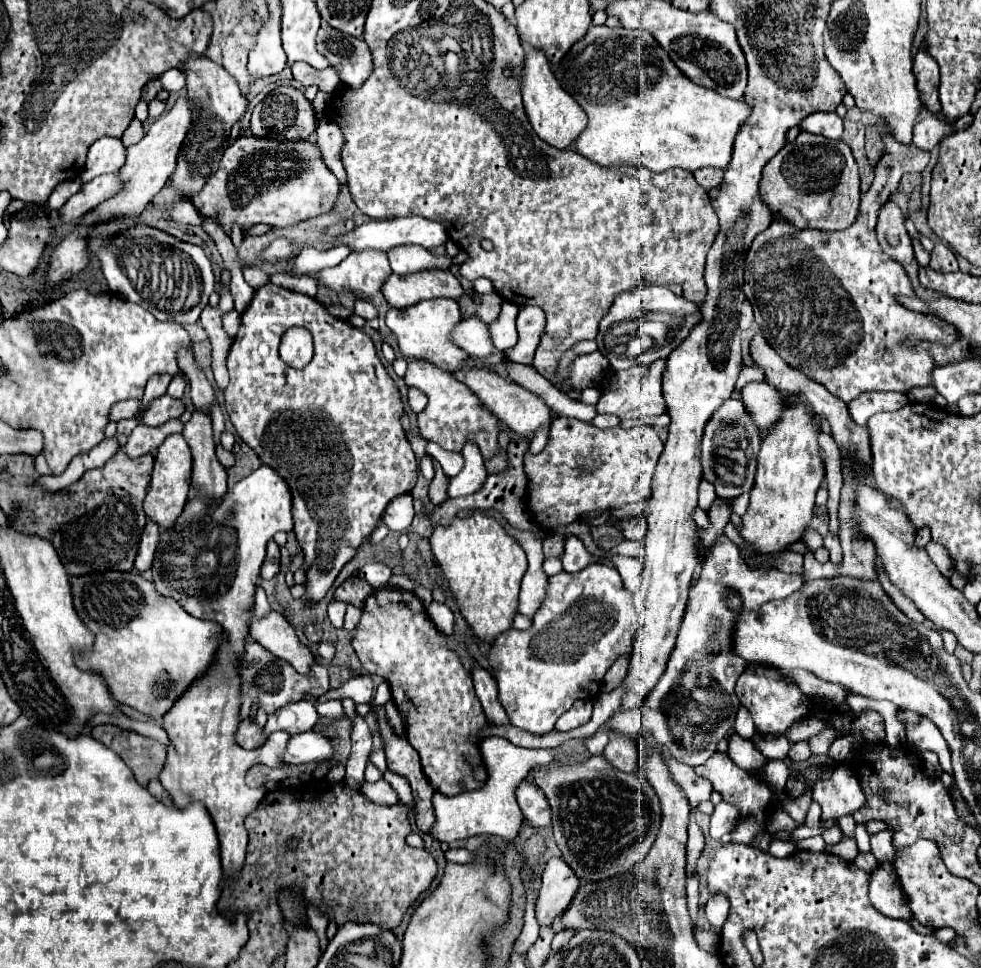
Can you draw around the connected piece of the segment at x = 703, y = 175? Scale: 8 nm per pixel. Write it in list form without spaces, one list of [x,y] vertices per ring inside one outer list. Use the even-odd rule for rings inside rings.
[[[707,167],[707,169],[699,169],[699,171],[695,171],[693,175],[695,175],[697,183],[703,185],[703,189],[711,191],[711,189],[715,189],[717,185],[721,185],[721,181],[723,181],[723,173],[725,173],[723,169]]]

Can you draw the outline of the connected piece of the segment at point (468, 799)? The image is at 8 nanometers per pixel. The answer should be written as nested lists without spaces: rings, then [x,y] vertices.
[[[489,737],[481,741],[481,755],[485,757],[489,781],[481,789],[463,791],[457,797],[441,797],[441,793],[435,793],[433,807],[437,821],[433,825],[433,837],[445,843],[475,835],[495,835],[505,841],[513,841],[523,823],[523,813],[515,801],[515,787],[529,775],[529,769],[549,765],[561,753],[569,755],[571,751],[575,751],[577,745],[583,745],[583,739],[567,741],[557,749],[523,749],[501,737]]]

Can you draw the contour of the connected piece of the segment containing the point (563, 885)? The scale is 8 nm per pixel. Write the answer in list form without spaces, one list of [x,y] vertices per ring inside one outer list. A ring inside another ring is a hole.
[[[561,857],[549,859],[535,905],[535,917],[539,925],[553,925],[555,919],[561,919],[565,915],[565,907],[571,905],[577,889],[579,879],[573,869],[569,869]]]

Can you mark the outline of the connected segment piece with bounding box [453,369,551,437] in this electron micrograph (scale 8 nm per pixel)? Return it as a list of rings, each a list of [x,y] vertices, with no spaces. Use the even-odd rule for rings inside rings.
[[[459,369],[457,373],[453,373],[453,377],[461,383],[465,383],[501,419],[503,425],[507,425],[513,433],[517,433],[521,437],[533,437],[535,431],[541,425],[551,423],[549,407],[545,405],[545,401],[541,397],[537,397],[535,393],[527,391],[525,387],[521,387],[517,383],[503,379],[495,371],[489,371],[489,369]]]

